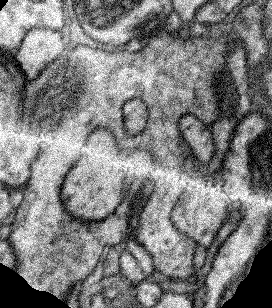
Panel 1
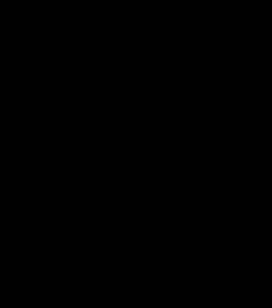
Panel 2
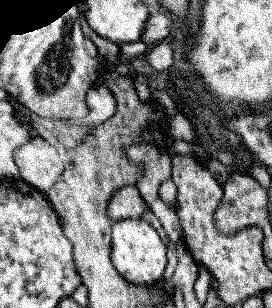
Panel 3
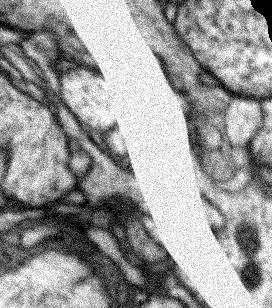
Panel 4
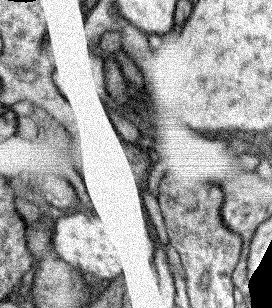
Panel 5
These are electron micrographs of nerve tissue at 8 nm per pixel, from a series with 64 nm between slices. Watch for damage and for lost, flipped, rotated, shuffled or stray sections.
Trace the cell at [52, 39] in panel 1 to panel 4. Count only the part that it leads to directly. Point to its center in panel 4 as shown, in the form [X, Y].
[242, 117]

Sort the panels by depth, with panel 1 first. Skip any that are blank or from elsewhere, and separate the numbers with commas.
1, 3, 4, 5

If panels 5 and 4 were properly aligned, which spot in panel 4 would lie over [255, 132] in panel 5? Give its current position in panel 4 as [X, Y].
[4, 260]

